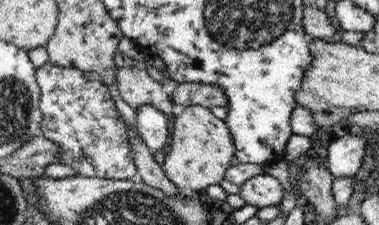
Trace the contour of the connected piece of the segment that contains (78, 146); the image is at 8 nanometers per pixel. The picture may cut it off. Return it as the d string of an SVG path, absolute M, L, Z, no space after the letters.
M49 61L36 68L34 74L40 92L40 135L57 145L58 163L70 166L74 174L89 178L136 178L128 134L106 86L87 80L76 68L52 65Z

